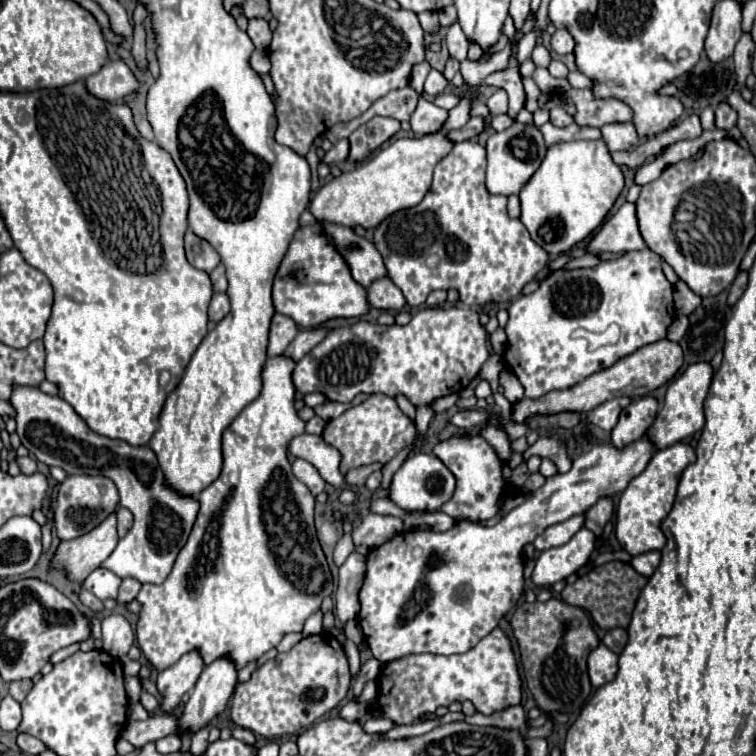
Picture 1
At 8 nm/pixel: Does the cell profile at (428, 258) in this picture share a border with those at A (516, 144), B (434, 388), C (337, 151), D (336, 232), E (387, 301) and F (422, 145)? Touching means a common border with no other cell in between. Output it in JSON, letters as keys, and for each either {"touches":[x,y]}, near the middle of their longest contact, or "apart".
{"A":{"touches":[485,175]},"B":{"touches":[467,306]},"C":"apart","D":{"touches":[382,258]},"E":{"touches":[399,288]},"F":{"touches":[424,195]}}

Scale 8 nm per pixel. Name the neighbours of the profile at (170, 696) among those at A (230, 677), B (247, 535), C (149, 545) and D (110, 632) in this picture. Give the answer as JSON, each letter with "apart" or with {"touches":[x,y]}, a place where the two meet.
{"A":{"touches":[196,680]},"B":{"touches":[181,656]},"C":"apart","D":"apart"}

